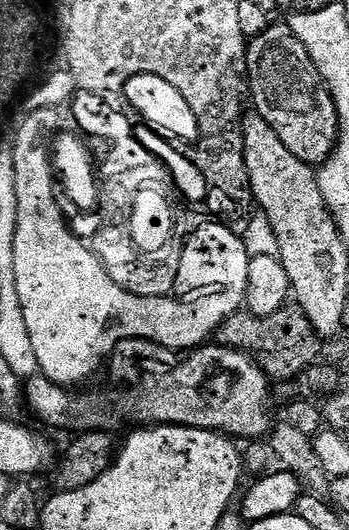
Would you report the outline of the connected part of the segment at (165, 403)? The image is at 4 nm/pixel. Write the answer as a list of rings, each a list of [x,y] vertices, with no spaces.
[[[124,340],[117,348],[114,349],[112,355],[108,360],[108,372],[110,368],[110,389],[107,392],[82,392],[86,390],[71,390],[69,387],[52,382],[44,375],[36,375],[29,377],[24,384],[24,404],[28,409],[31,408],[44,423],[50,428],[67,428],[70,434],[79,434],[84,432],[90,432],[94,429],[105,429],[105,430],[117,430],[121,424],[134,424],[130,426],[157,426],[160,424],[175,424],[181,428],[199,428],[200,430],[208,430],[209,432],[221,432],[231,438],[237,438],[239,441],[242,440],[258,440],[267,435],[272,428],[272,419],[270,415],[273,414],[274,408],[276,408],[275,401],[272,399],[272,381],[261,366],[248,355],[246,352],[238,352],[234,348],[224,348],[221,346],[199,346],[193,350],[187,351],[186,356],[179,364],[174,364],[171,368],[166,368],[163,372],[157,372],[154,368],[146,368],[141,372],[138,369],[138,352],[136,349],[135,341]]]

